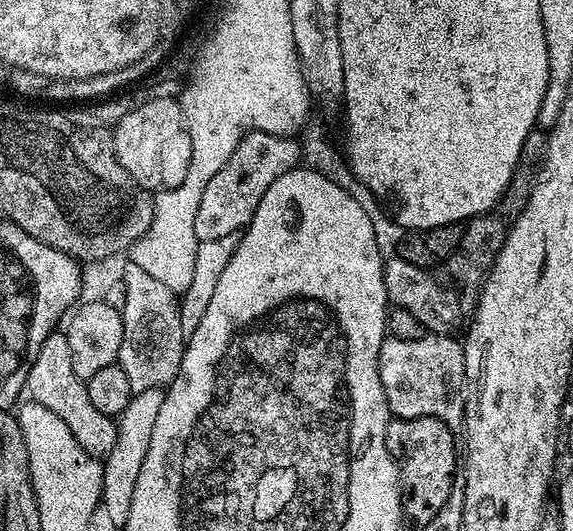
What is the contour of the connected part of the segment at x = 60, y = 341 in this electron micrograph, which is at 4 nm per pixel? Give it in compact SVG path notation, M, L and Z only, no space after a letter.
M62 331L52 332L41 346L41 350L35 355L35 360L27 375L26 391L29 396L31 392L30 399L34 403L49 406L49 410L53 410L53 414L57 414L69 426L77 442L85 451L90 452L94 457L103 458L113 450L117 442L119 425L112 417L106 416L97 410L96 406L93 406L85 381L77 378L73 370L69 342Z

